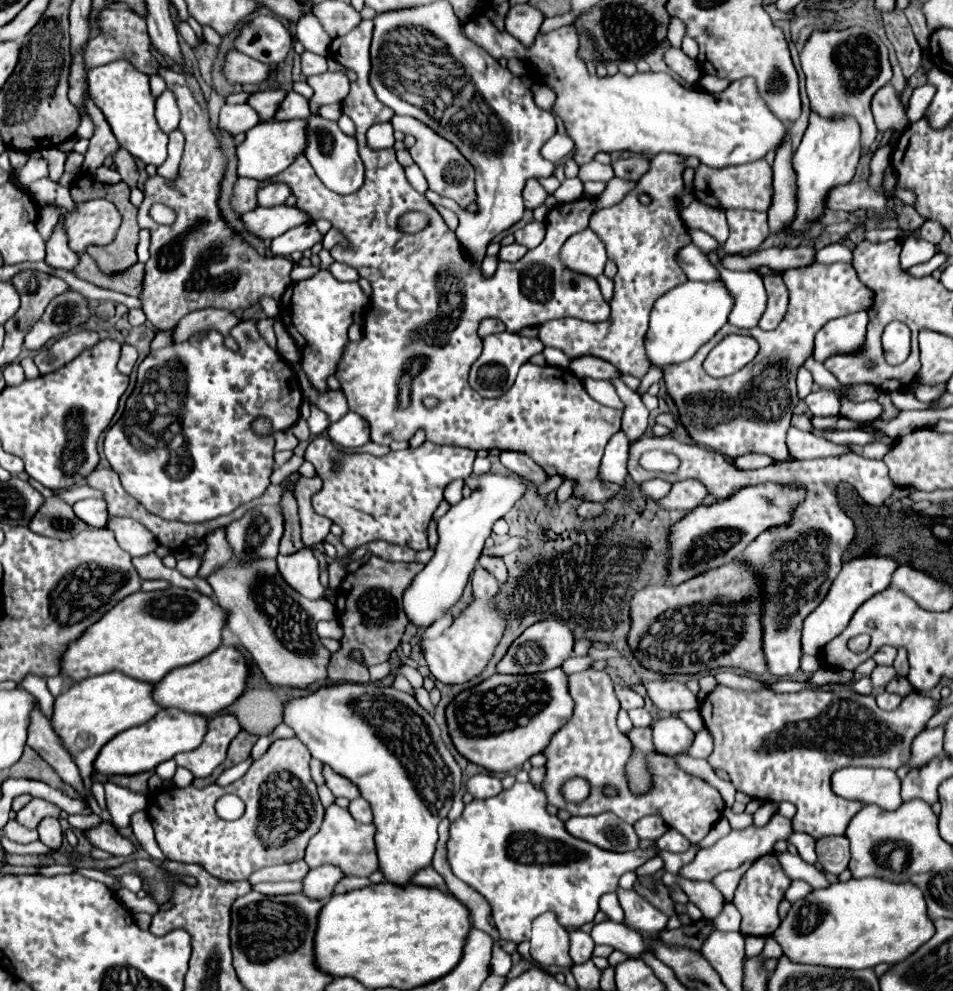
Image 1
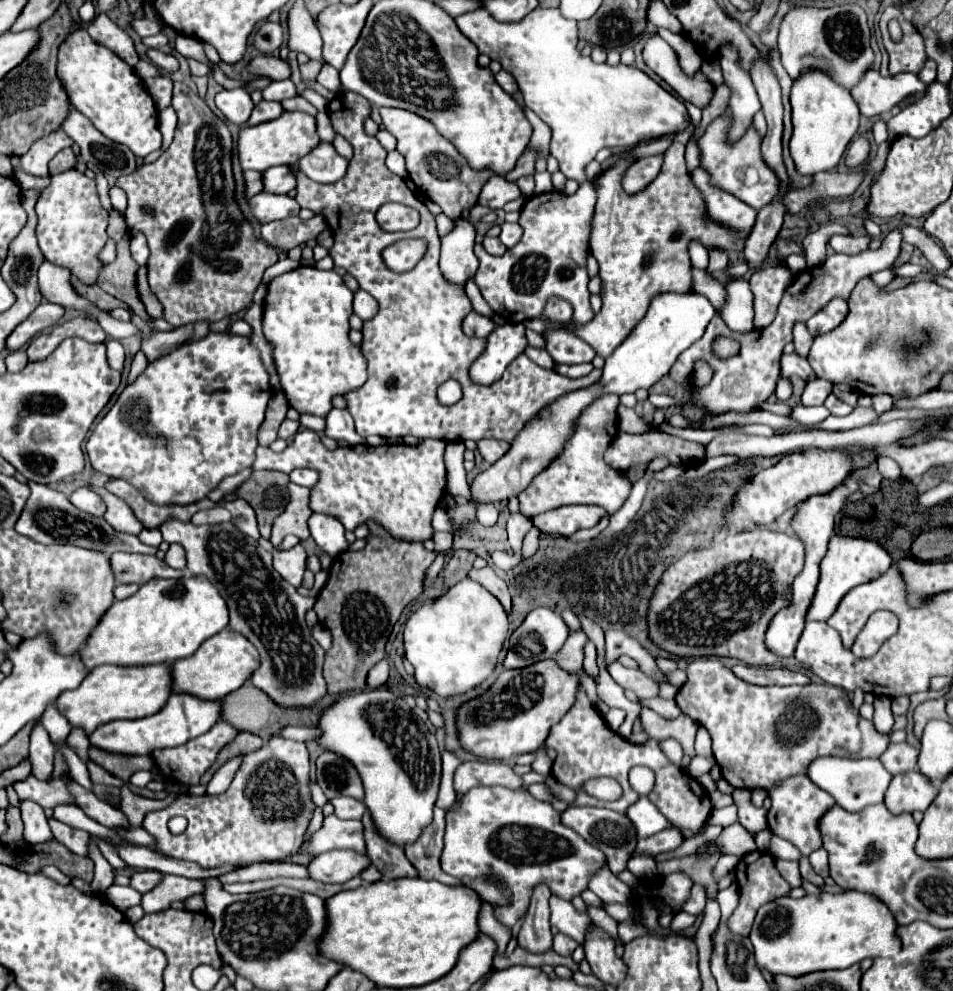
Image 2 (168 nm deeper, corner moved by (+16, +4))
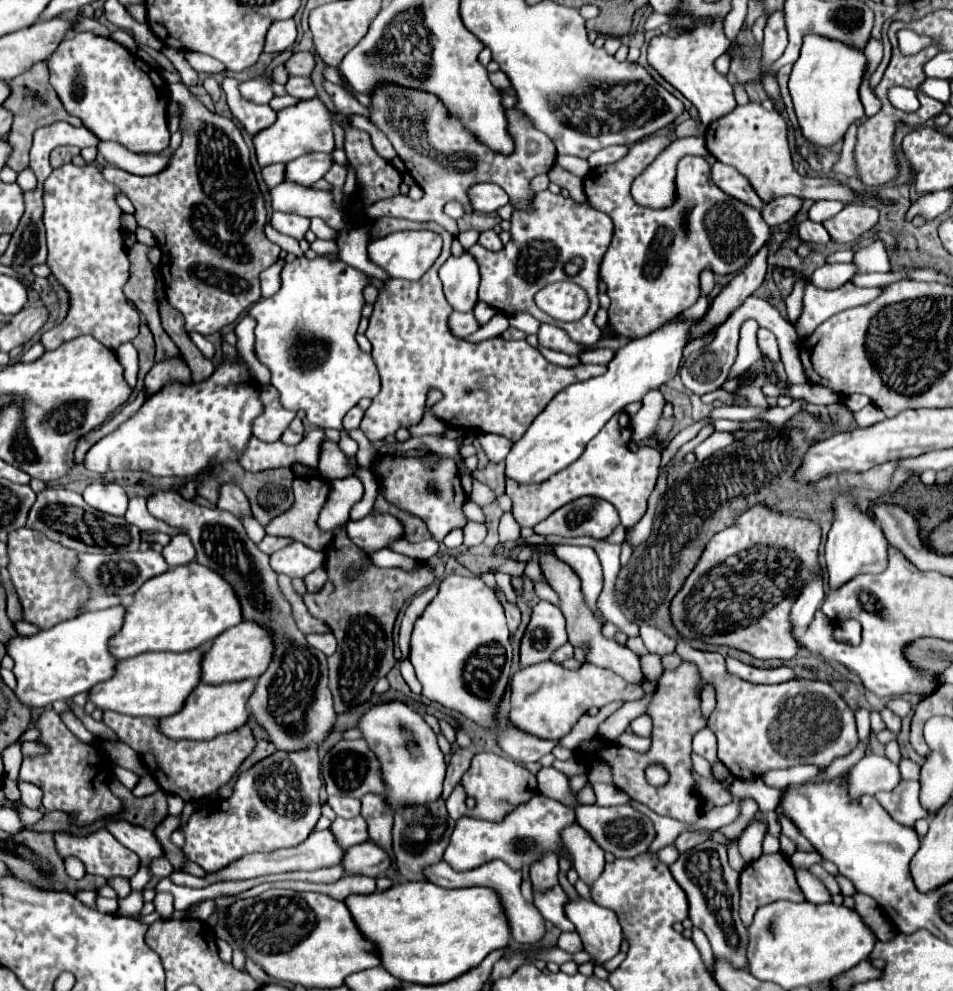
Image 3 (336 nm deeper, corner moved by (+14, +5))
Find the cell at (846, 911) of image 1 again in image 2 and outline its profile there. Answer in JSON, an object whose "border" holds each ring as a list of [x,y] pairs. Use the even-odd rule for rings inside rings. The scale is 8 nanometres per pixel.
{"border":[[[842,891],[842,893],[820,893],[820,895],[804,895],[800,899],[780,897],[764,907],[760,907],[750,941],[754,945],[754,955],[758,967],[768,969],[772,975],[806,975],[812,971],[826,969],[846,969],[862,959],[876,957],[894,957],[900,951],[898,923],[888,905],[884,905],[876,895],[868,895],[862,891]]]}

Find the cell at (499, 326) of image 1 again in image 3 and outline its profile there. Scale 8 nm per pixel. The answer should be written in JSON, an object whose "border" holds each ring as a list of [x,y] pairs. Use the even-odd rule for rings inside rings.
{"border":[[[452,312],[450,318],[448,318],[448,328],[450,332],[456,336],[456,338],[464,338],[472,332],[476,332],[480,326],[474,318],[474,314],[462,314],[462,312]]]}

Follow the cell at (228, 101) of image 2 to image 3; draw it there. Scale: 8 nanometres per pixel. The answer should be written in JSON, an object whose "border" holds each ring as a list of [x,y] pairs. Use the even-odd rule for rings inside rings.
{"border":[[[260,74],[248,82],[242,82],[240,84],[240,92],[244,98],[248,98],[250,102],[256,102],[256,104],[268,104],[272,98],[274,98],[274,90],[272,90],[272,76],[268,74]]]}

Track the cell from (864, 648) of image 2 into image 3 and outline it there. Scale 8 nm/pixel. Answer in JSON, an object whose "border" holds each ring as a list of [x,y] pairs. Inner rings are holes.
{"border":[[[844,620],[842,626],[834,626],[834,638],[850,645],[858,645],[862,640],[860,624],[856,620]]]}

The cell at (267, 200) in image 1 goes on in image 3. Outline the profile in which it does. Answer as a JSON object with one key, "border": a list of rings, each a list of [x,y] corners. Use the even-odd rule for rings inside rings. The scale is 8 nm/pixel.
{"border":[[[322,152],[306,154],[286,164],[286,180],[294,180],[298,184],[312,186],[320,178],[324,178],[326,170],[330,170],[332,164],[334,164],[332,154],[322,154]]]}

